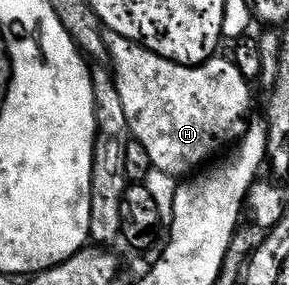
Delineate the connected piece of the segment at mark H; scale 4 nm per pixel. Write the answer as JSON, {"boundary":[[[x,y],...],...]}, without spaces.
{"boundary":[[[108,31],[103,35],[103,43],[109,52],[107,61],[119,87],[119,96],[123,99],[123,112],[127,115],[132,140],[147,147],[153,168],[178,179],[188,178],[196,174],[206,164],[204,161],[215,156],[225,144],[236,146],[244,137],[251,120],[249,108],[253,105],[253,97],[249,94],[250,82],[246,81],[232,60],[225,58],[224,61],[221,55],[217,55],[201,65],[180,65],[155,55],[155,51],[139,41]]]}

